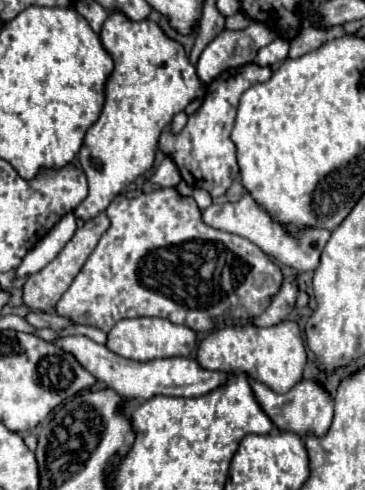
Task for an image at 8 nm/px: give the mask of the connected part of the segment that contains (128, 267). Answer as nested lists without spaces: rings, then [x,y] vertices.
[[[177,187],[157,189],[133,199],[117,195],[105,215],[111,221],[109,229],[101,235],[95,251],[55,305],[55,311],[73,323],[97,327],[107,333],[121,319],[145,315],[163,317],[171,323],[181,323],[205,333],[227,319],[261,315],[281,289],[281,269],[269,261],[259,247],[255,247],[249,239],[209,227],[203,221],[195,199],[179,195]]]

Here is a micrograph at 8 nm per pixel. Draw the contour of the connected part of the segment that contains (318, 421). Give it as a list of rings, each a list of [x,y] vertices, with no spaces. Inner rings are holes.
[[[249,377],[249,383],[251,383],[253,395],[255,395],[259,407],[273,421],[273,425],[279,427],[279,431],[297,433],[299,437],[307,437],[307,435],[323,437],[329,431],[329,425],[333,419],[333,401],[331,401],[331,395],[327,391],[323,391],[317,383],[303,379],[289,393],[283,393],[283,395],[271,391],[267,385],[263,385],[261,381],[255,381],[251,377]]]

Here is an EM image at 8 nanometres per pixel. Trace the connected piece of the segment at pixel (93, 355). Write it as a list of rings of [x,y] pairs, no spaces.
[[[69,335],[63,339],[53,341],[57,347],[63,347],[65,351],[73,353],[77,361],[99,381],[103,381],[107,387],[117,391],[123,397],[135,397],[135,399],[151,399],[153,395],[167,395],[167,397],[201,397],[211,393],[213,389],[227,383],[229,373],[223,371],[209,371],[203,369],[197,359],[191,357],[167,357],[167,359],[153,359],[147,363],[139,363],[133,359],[125,359],[121,355],[115,355],[105,345],[99,345],[83,335]]]

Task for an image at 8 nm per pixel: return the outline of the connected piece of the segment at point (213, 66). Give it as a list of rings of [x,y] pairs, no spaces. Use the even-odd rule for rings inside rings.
[[[251,21],[251,25],[243,31],[223,29],[201,53],[197,75],[201,75],[203,83],[211,83],[225,69],[253,63],[257,51],[273,39],[277,39],[277,33],[259,21]]]

